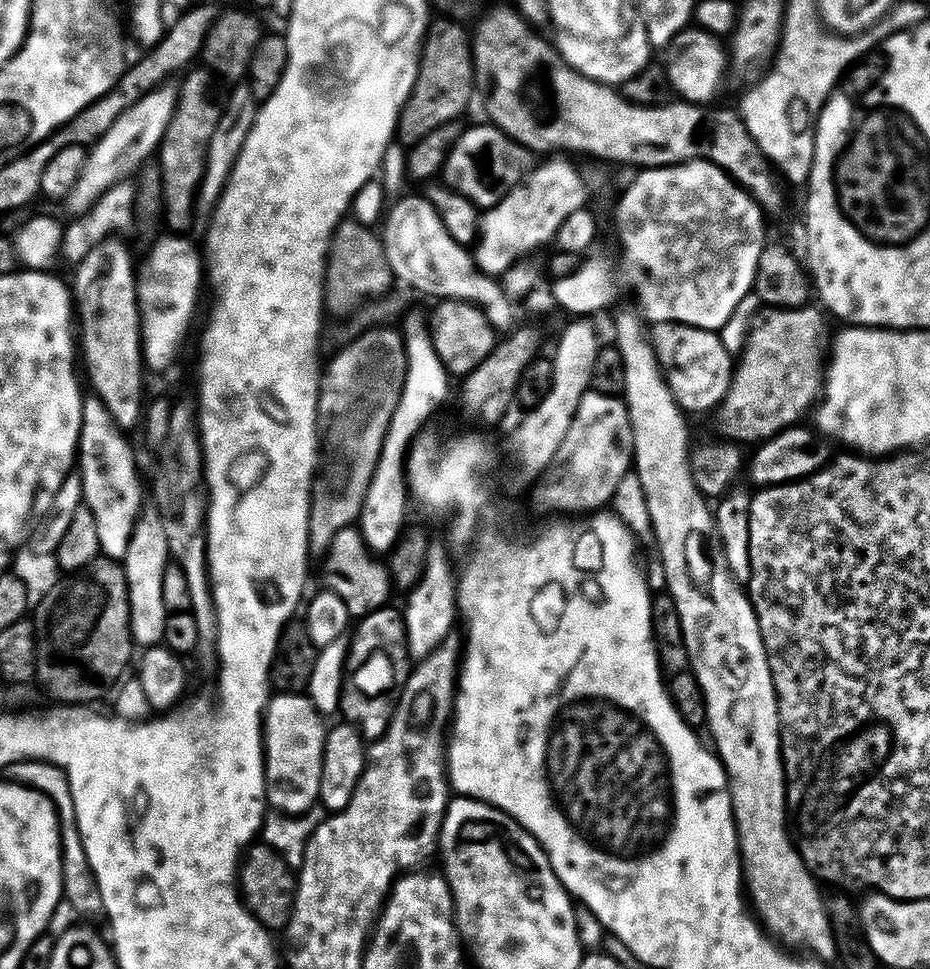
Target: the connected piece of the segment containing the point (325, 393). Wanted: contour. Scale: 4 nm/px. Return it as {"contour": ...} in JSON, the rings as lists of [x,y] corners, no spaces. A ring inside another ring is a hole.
{"contour":[[[374,326],[373,334],[365,336],[362,340],[351,339],[352,348],[350,348],[346,343],[343,346],[338,347],[336,353],[332,356],[332,361],[327,361],[326,367],[323,369],[321,378],[320,378],[320,398],[318,401],[318,412],[321,417],[324,416],[328,420],[332,420],[328,424],[328,429],[323,429],[322,432],[322,444],[324,444],[328,449],[323,449],[322,459],[318,464],[318,471],[312,477],[312,490],[308,498],[308,551],[313,557],[320,558],[325,555],[328,551],[328,547],[334,542],[334,538],[338,534],[338,530],[343,528],[353,527],[359,521],[360,513],[363,510],[363,500],[366,498],[368,484],[371,482],[372,472],[375,470],[377,457],[372,454],[376,454],[380,451],[380,446],[384,440],[384,436],[387,433],[388,424],[391,422],[391,415],[394,414],[395,406],[399,401],[399,398],[396,396],[396,389],[403,389],[404,382],[404,370],[405,370],[405,358],[404,358],[404,342],[403,340],[397,342],[395,338],[396,330],[393,327],[382,328],[382,326]],[[364,448],[366,451],[371,452],[371,456],[368,456],[363,460],[360,455],[363,454]]]}

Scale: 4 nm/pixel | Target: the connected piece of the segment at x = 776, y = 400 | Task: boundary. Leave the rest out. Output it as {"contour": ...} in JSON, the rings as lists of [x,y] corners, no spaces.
{"contour":[[[814,304],[798,308],[770,306],[757,316],[757,324],[751,328],[740,360],[738,356],[733,367],[727,394],[714,414],[723,439],[740,444],[769,439],[801,421],[798,419],[820,398],[826,356],[820,342],[823,311],[817,308]]]}

